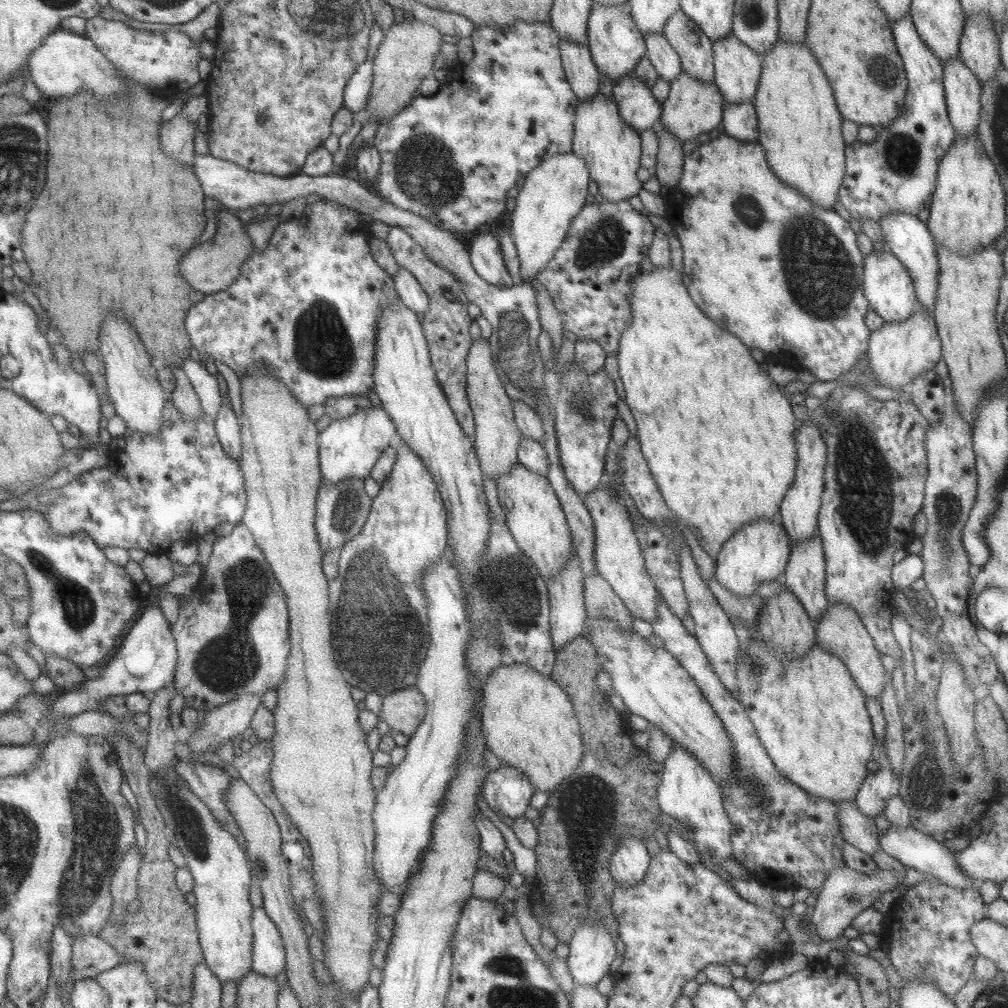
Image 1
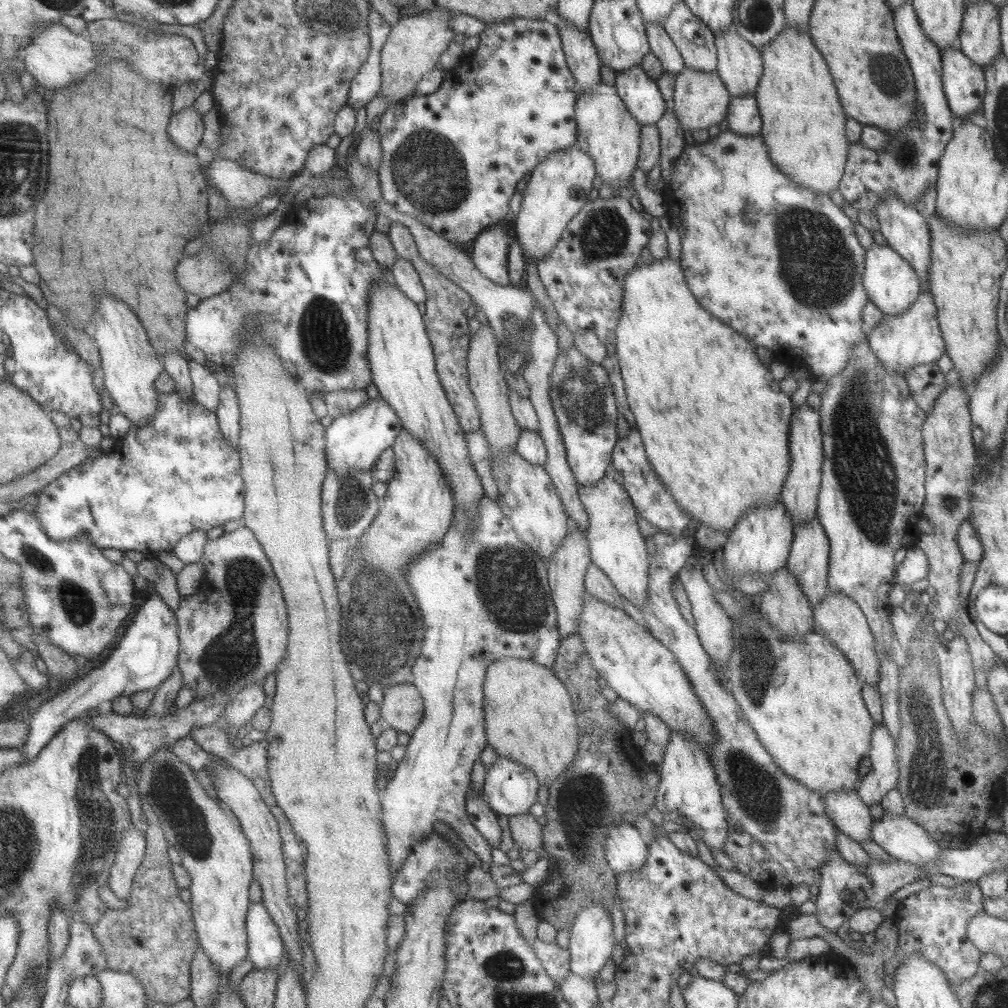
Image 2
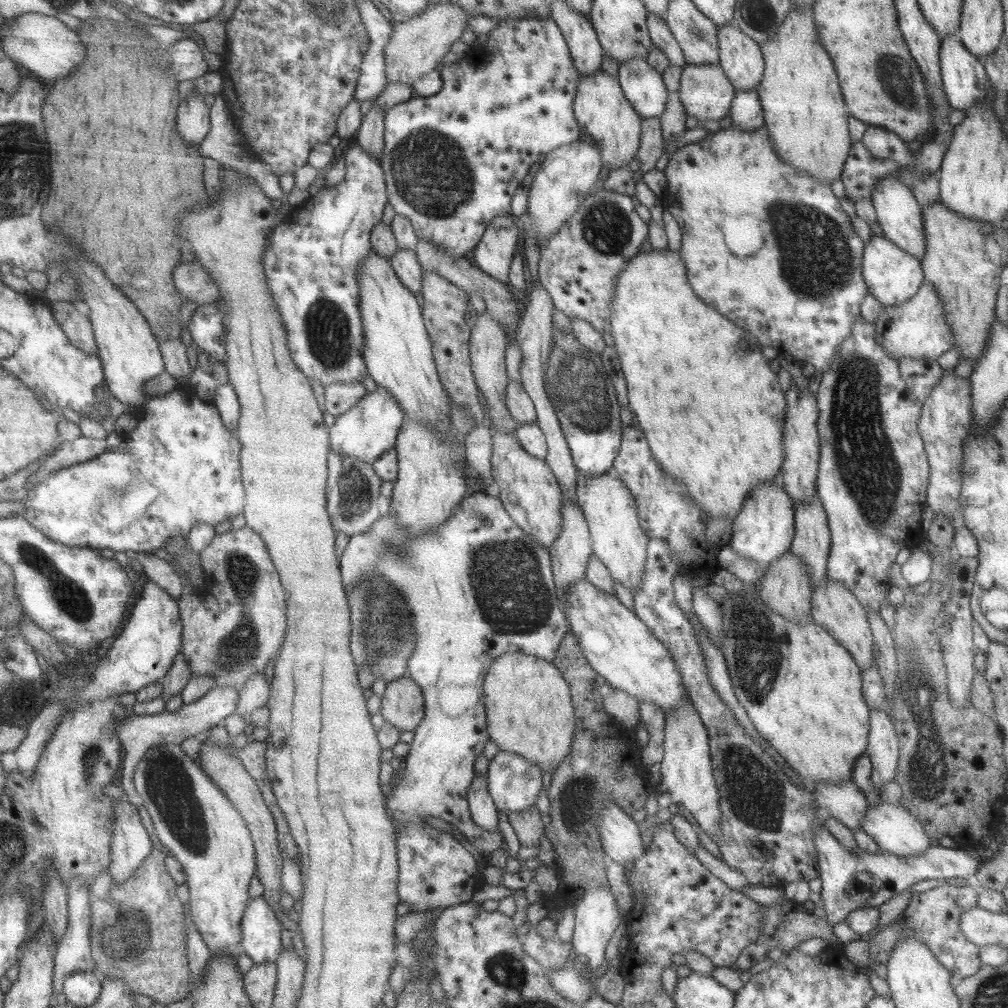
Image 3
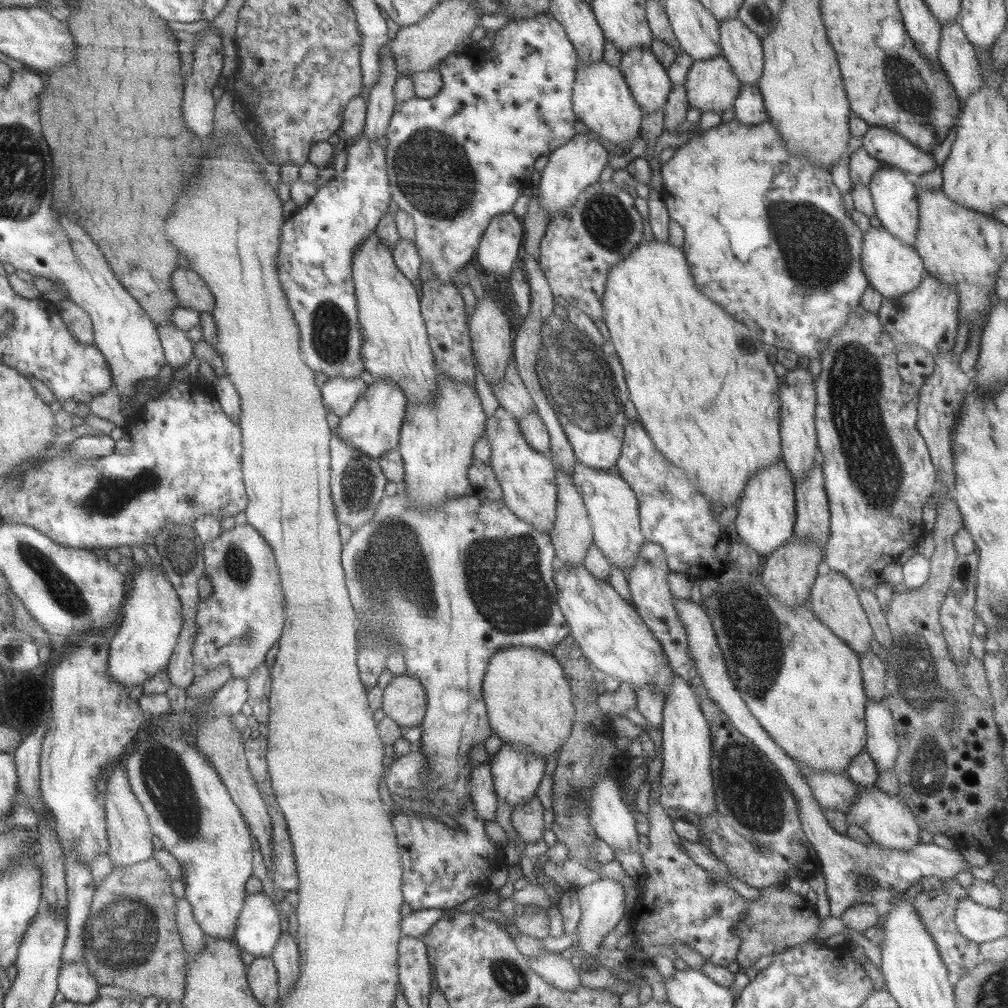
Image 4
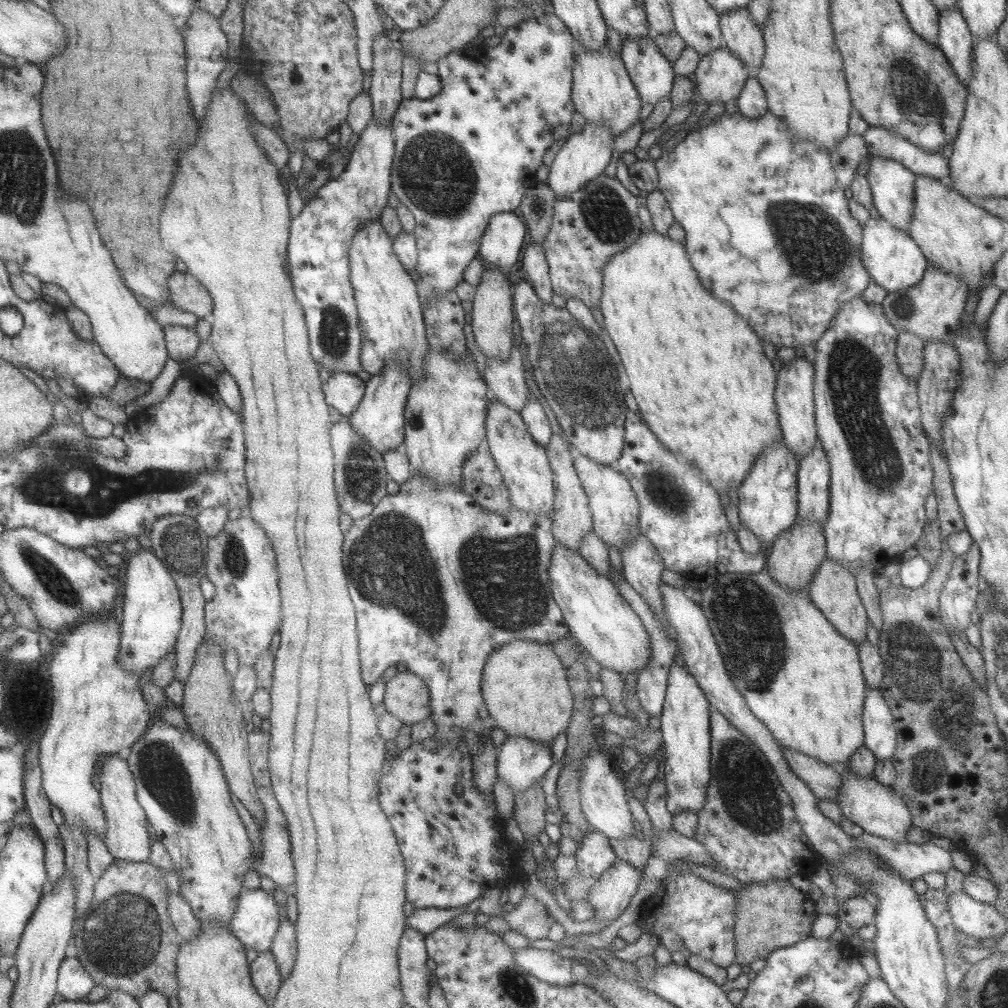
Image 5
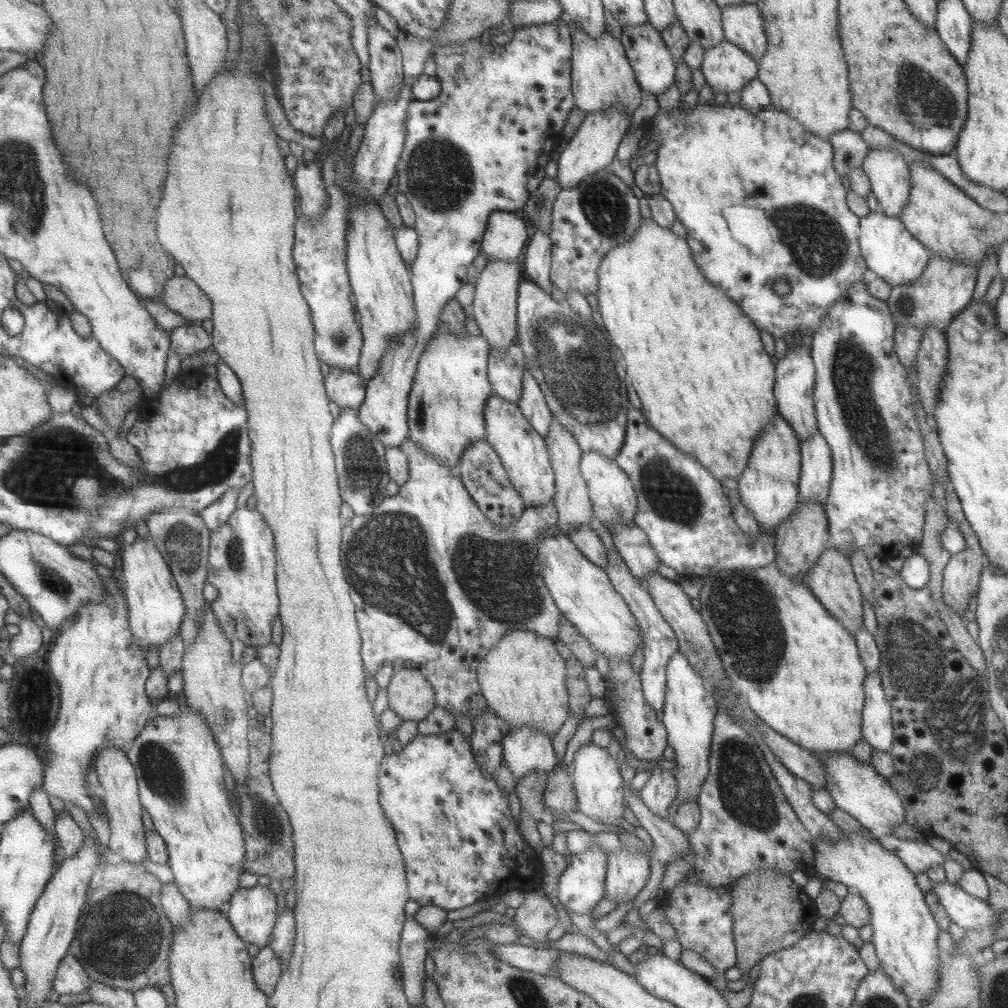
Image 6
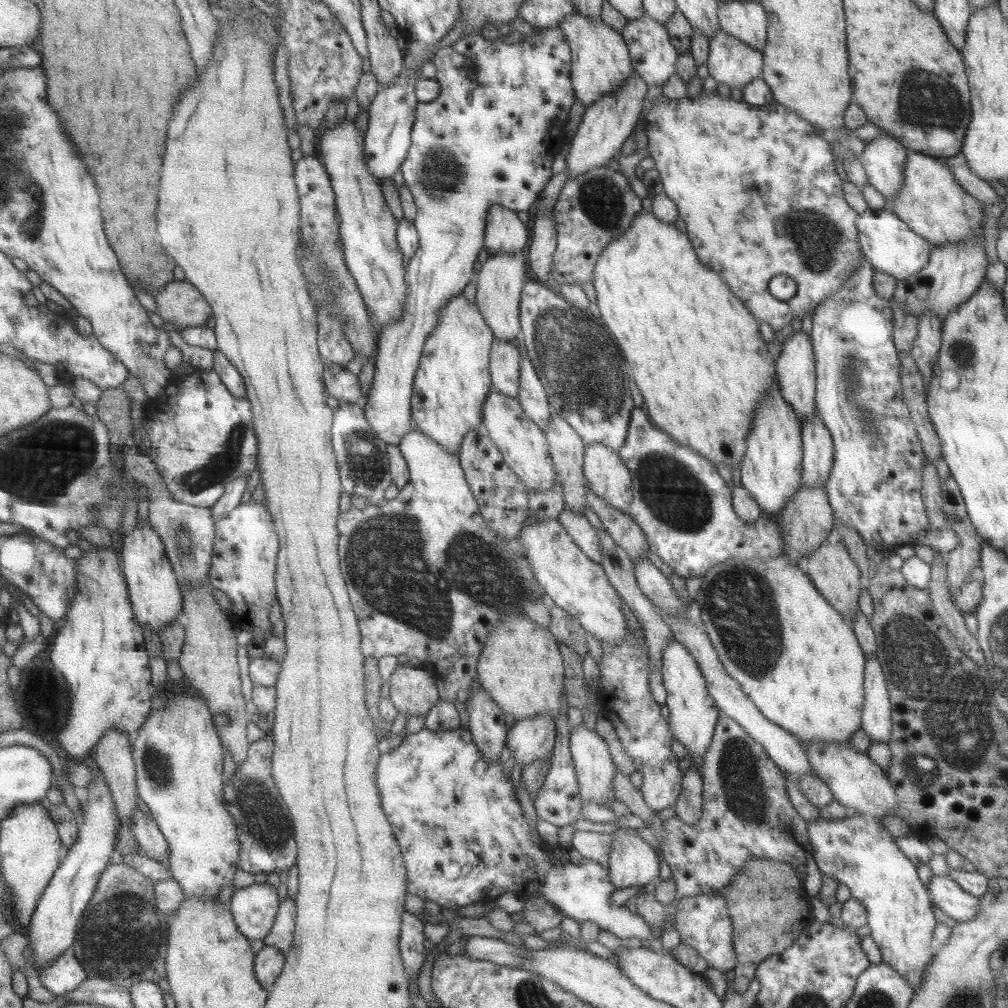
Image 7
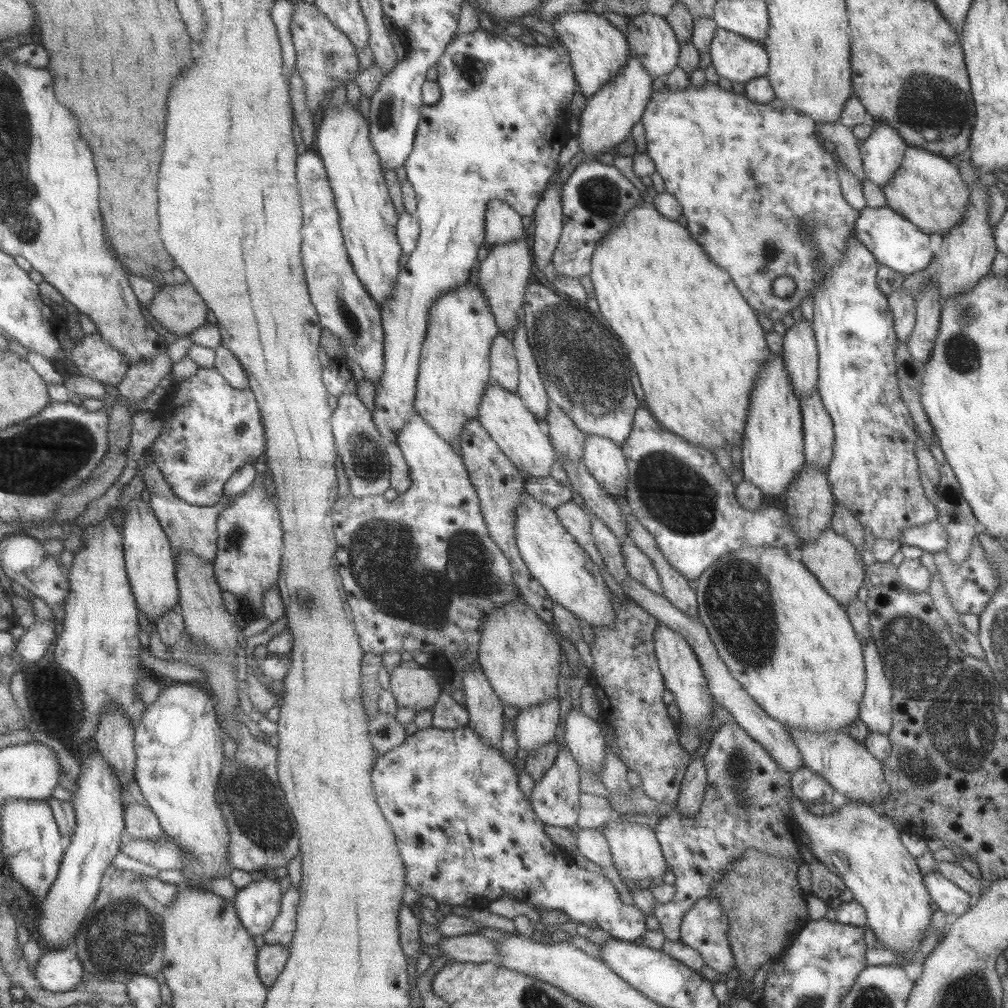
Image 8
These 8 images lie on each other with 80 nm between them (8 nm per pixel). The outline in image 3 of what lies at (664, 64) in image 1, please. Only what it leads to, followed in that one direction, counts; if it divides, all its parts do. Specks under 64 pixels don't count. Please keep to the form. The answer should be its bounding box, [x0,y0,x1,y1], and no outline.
[646,12,684,66]

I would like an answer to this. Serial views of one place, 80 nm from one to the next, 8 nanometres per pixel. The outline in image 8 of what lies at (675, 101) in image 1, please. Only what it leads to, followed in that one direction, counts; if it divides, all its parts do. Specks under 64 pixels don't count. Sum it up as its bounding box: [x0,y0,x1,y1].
[709,28,768,82]

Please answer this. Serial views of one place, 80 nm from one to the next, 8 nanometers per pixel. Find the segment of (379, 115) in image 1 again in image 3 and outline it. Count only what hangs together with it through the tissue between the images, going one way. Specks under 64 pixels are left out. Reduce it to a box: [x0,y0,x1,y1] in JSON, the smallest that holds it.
[384,2,467,87]

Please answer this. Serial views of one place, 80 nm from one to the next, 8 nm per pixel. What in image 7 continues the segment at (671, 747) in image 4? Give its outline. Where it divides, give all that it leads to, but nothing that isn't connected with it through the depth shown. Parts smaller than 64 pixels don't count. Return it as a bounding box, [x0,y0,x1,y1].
[660,640,719,771]

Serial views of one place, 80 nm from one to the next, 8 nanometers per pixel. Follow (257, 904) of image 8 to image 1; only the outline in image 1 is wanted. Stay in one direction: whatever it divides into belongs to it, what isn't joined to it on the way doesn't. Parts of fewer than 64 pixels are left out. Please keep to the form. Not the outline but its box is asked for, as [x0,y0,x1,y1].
[253,907,286,979]

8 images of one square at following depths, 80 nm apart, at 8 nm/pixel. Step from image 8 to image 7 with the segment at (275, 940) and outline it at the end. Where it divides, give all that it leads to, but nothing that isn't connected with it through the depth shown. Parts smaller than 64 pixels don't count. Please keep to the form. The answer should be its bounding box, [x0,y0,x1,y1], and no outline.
[262,896,296,954]

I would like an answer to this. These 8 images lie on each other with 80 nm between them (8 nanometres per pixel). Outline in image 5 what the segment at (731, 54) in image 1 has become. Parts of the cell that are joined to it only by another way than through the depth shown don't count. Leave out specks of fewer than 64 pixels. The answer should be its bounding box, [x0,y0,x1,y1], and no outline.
[719,7,764,78]

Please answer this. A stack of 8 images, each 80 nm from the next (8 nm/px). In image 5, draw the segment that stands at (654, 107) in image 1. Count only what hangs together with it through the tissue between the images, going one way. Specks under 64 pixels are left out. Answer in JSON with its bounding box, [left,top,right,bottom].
[619,35,675,105]

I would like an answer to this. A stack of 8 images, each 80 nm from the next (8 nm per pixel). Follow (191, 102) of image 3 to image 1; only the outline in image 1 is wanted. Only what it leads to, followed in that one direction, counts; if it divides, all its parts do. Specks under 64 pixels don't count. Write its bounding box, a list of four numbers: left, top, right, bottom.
[161,116,196,166]

